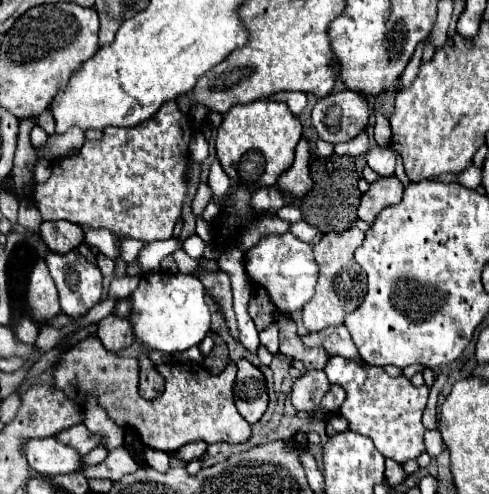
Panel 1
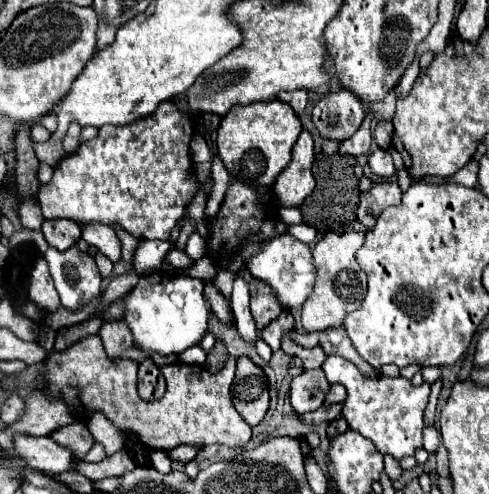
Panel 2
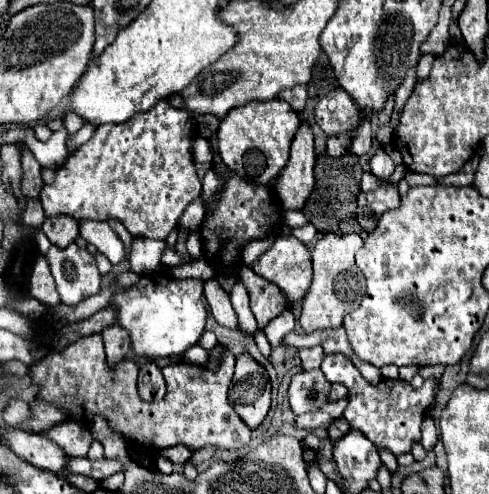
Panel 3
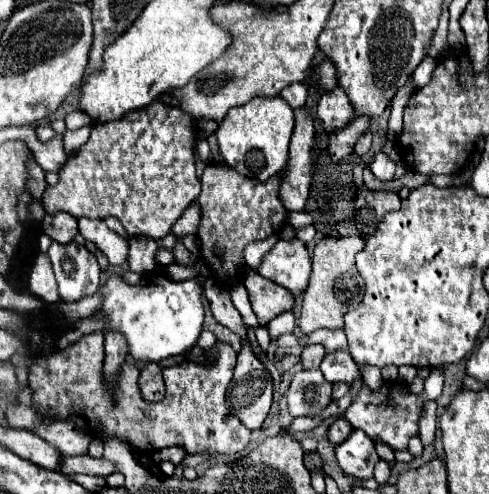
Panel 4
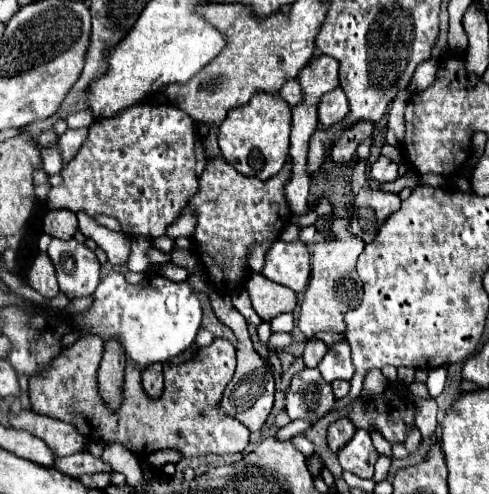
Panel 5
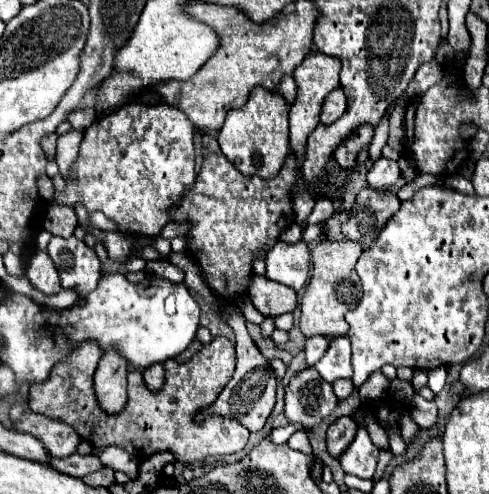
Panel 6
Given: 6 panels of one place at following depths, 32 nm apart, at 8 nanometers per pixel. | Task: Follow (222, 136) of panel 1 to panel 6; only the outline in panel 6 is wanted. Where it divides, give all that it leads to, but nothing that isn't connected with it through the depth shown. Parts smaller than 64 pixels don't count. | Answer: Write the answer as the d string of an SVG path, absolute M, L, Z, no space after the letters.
M262 86L252 88L246 104L238 110L230 110L224 126L218 134L222 154L244 174L272 178L280 172L284 158L290 152L288 140L288 102L272 90Z

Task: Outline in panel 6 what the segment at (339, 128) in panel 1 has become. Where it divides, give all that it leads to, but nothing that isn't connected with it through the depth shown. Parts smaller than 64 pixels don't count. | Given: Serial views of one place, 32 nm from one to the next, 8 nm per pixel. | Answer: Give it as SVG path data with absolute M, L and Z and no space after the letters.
M336 88L332 94L326 96L324 106L322 106L322 114L320 114L320 122L322 124L332 124L334 120L338 120L338 116L342 116L342 112L346 110L346 96L342 92L342 88Z

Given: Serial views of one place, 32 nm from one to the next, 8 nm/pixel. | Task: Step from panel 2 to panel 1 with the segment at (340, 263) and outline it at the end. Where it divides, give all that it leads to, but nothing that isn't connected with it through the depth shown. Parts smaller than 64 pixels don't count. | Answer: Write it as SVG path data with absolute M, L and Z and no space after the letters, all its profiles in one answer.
M352 228L342 234L328 232L314 246L314 258L320 268L320 276L318 276L314 296L302 308L304 328L308 332L320 332L328 326L340 326L344 322L344 316L356 310L364 300L366 276L364 276L364 270L354 260L354 250L362 242L364 242L364 232L358 228Z

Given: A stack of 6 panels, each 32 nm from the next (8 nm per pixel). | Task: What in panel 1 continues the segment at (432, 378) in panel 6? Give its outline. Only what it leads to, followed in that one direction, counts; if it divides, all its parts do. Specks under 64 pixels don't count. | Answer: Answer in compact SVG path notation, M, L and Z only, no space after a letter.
M330 356L324 372L330 384L340 384L346 390L346 400L340 406L340 414L348 420L352 432L368 436L382 456L388 456L398 464L424 452L422 412L430 392L426 384L416 388L406 376L390 378L382 368L360 368L356 362L342 356Z

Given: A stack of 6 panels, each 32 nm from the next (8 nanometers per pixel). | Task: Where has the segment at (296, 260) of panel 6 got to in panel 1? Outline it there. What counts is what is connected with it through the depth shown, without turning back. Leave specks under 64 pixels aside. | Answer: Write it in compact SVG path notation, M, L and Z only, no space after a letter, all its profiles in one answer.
M290 232L286 234L272 234L262 238L246 256L246 274L260 286L264 286L272 298L272 302L278 306L280 312L292 314L294 310L300 310L314 294L318 268L312 256L312 246L298 240Z

